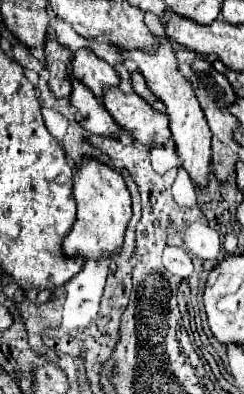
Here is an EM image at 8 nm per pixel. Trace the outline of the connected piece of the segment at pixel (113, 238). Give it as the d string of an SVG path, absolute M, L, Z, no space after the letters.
M83 157L81 165L73 175L73 197L77 203L77 221L73 223L73 229L69 229L69 233L65 235L65 255L117 255L123 243L127 223L131 219L131 197L123 177L115 169L99 163L97 159Z

